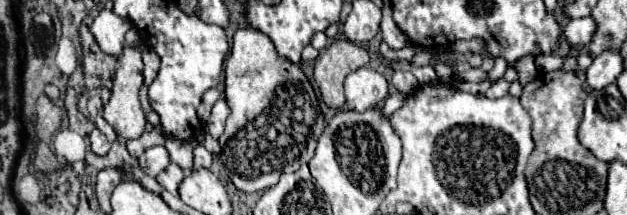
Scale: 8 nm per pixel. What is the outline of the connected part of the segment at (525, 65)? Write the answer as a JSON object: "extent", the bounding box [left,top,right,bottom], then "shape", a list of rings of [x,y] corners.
{"extent":[514,55,538,85],"shape":[[[526,55],[526,57],[520,57],[516,63],[514,63],[514,69],[518,71],[520,75],[520,85],[528,85],[536,75],[538,75],[538,69],[534,67],[534,55]]]}

